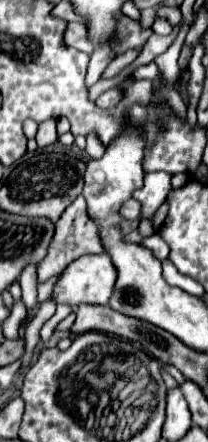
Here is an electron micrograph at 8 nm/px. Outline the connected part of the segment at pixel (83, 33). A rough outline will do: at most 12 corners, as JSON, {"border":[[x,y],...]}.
{"border":[[76,22],[68,24],[66,46],[92,54],[94,44],[88,30]]}

